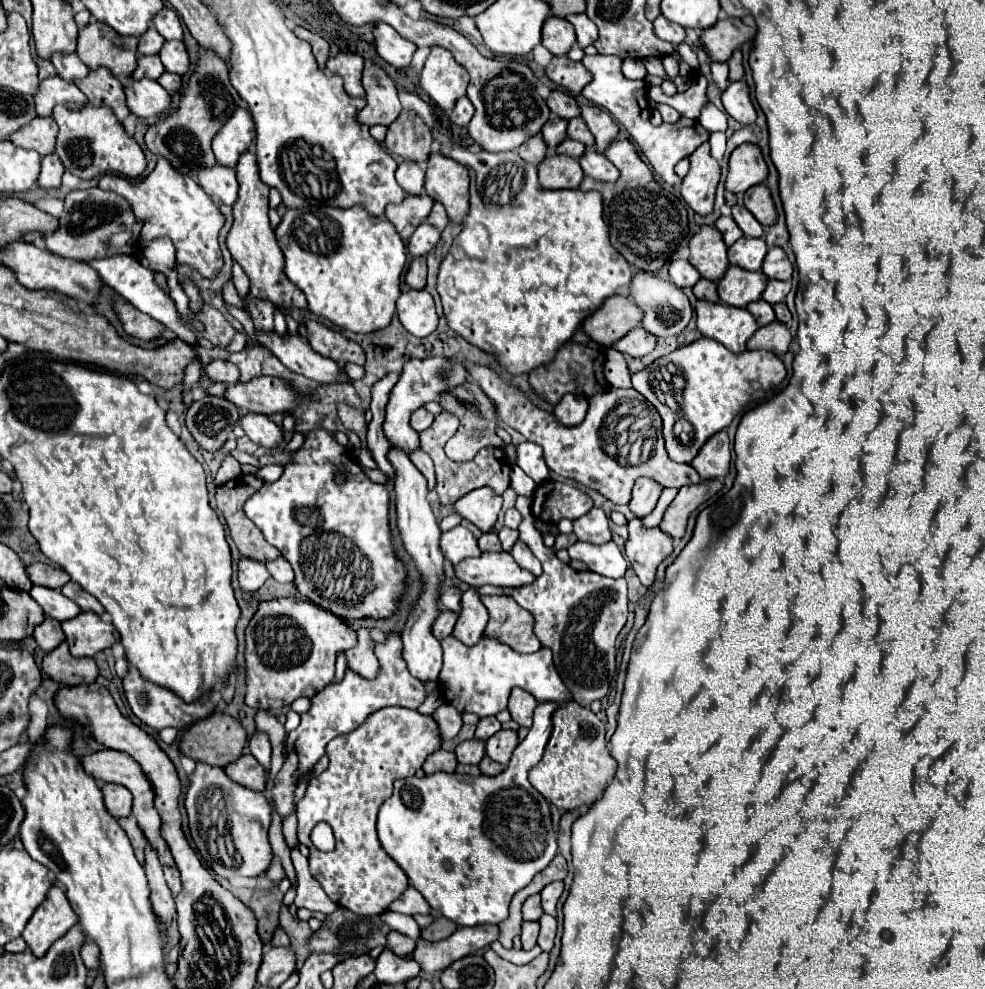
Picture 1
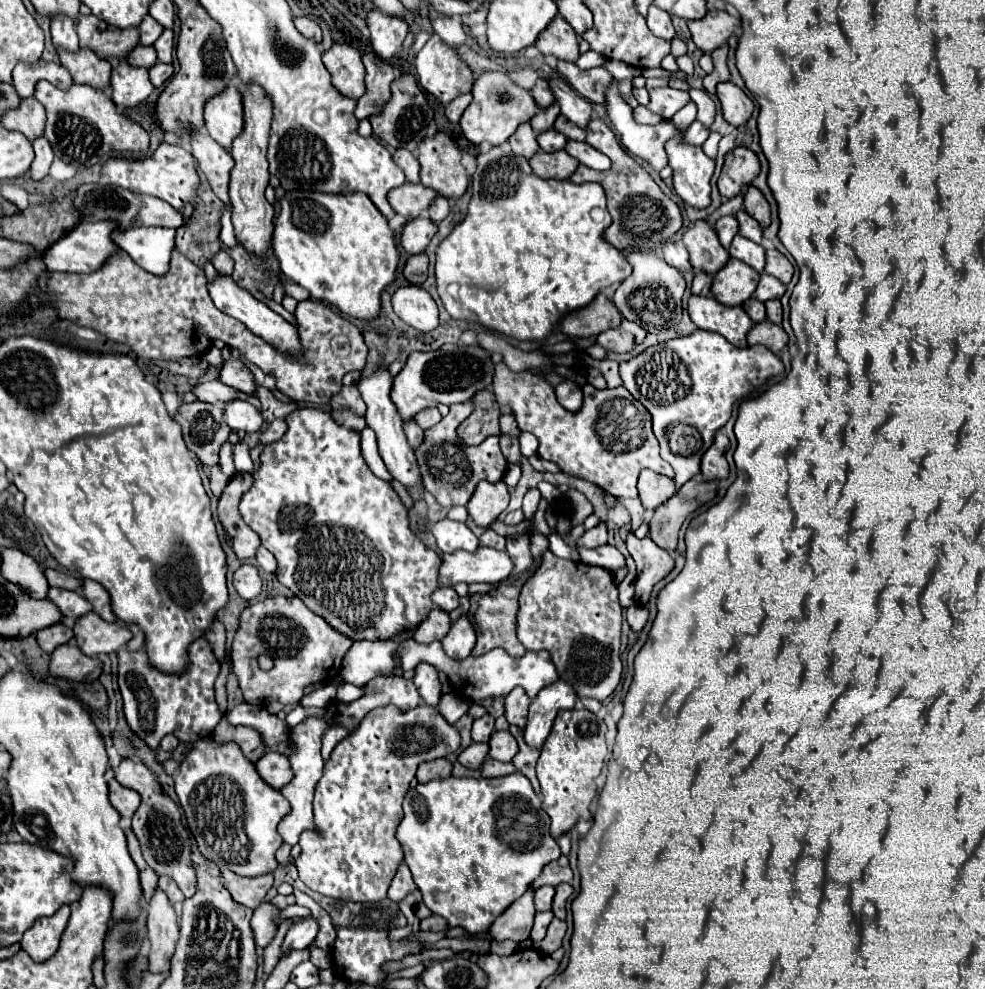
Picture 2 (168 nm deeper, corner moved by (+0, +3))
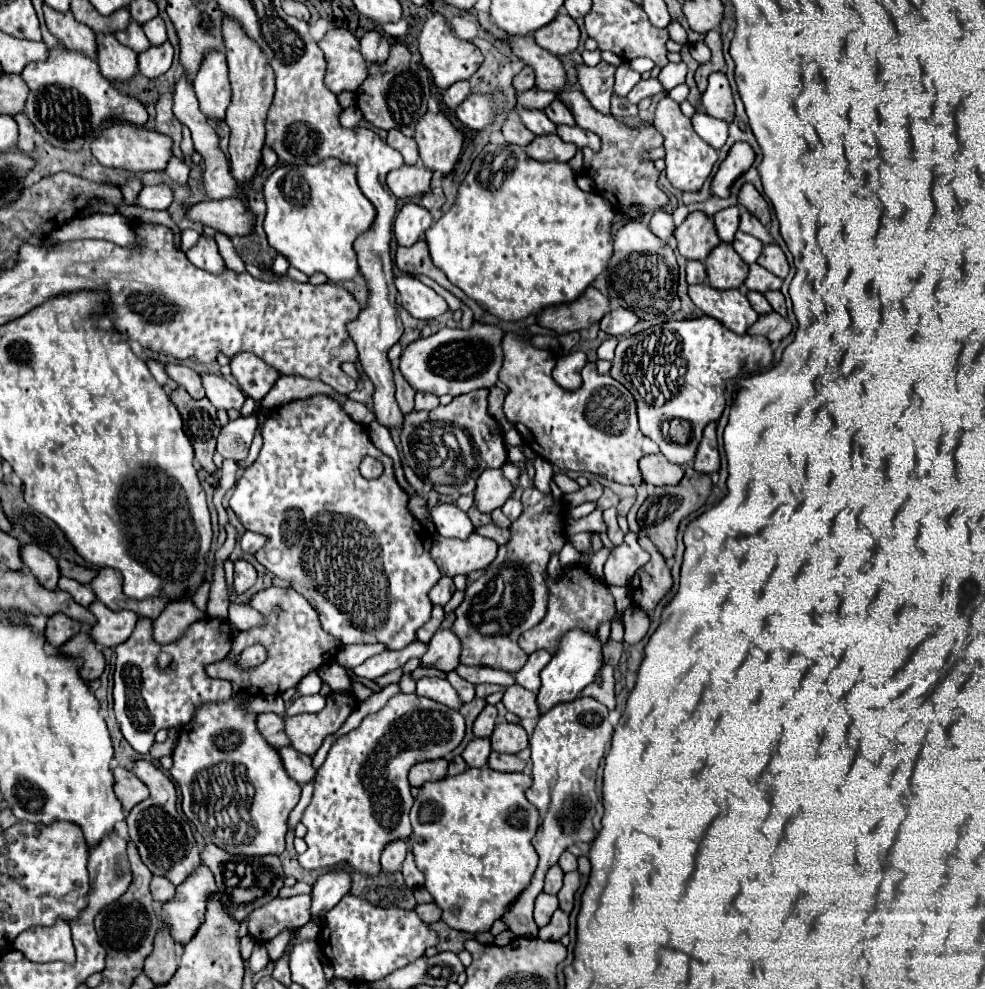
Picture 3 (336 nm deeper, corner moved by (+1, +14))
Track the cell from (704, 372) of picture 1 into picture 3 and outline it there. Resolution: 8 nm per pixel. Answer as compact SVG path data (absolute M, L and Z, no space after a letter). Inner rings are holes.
M702 316L664 322L622 338L614 352L610 376L632 392L638 406L640 430L660 446L660 452L668 460L682 466L694 460L706 424L722 416L726 380L771 365L772 348L764 336L734 334L716 318ZM674 418L690 422L692 436L688 444L668 442L662 436L662 422Z

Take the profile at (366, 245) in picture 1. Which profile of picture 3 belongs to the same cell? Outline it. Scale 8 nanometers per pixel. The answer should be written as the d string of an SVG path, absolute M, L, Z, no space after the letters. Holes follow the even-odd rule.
M328 158L314 166L280 166L264 182L264 200L264 232L268 242L278 254L286 256L292 266L308 276L322 272L330 282L350 280L358 274L352 244L358 234L372 226L376 210L360 192L352 164Z

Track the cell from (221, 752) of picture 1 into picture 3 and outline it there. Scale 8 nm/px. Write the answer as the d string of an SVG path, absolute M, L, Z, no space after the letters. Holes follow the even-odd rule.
M260 714L258 716L258 730L274 748L288 746L288 736L284 732L284 716Z

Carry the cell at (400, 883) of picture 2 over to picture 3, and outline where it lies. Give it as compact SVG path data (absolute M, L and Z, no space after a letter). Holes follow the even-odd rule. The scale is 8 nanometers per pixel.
M394 840L394 842L388 842L382 850L382 856L380 856L380 864L382 864L382 870L386 872L396 872L402 862L404 862L404 856L406 856L406 842L404 840Z

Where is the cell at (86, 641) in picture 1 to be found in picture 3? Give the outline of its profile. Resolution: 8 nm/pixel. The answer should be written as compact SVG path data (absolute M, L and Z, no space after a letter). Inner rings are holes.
M100 600L90 606L90 612L96 616L96 626L90 630L90 636L100 646L114 648L126 642L138 622L138 614L132 610L108 610Z

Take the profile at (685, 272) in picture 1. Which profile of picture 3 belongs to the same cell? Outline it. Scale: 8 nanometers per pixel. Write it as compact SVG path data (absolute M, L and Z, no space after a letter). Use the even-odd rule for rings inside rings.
M664 208L656 210L656 212L652 214L652 218L650 218L650 230L652 230L658 238L662 238L662 240L668 242L668 238L674 234L674 220L672 220L672 214L666 212Z

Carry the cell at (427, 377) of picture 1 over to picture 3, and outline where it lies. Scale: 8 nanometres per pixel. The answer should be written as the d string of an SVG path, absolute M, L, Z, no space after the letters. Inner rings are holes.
M474 322L468 330L442 328L428 338L418 338L400 356L400 372L416 390L426 390L436 396L460 396L478 388L492 388L502 366L502 338L498 326Z

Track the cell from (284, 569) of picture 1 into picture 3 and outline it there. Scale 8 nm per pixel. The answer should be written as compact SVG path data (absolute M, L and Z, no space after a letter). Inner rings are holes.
M244 532L240 536L240 548L242 552L248 552L248 554L254 554L258 548L264 546L264 536L260 534L254 534L254 532Z

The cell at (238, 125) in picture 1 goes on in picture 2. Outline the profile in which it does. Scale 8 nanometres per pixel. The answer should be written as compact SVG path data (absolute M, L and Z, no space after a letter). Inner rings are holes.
M229 85L227 91L205 105L205 127L209 135L227 151L231 151L233 139L241 135L245 127L243 113L243 97L235 85Z

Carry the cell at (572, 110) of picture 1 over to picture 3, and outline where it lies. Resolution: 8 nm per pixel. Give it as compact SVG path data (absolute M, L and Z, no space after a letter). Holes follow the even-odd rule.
M524 66L524 68L520 70L520 74L514 76L512 86L514 86L516 92L526 92L528 88L534 88L534 72L532 72L532 68L526 68L526 66Z

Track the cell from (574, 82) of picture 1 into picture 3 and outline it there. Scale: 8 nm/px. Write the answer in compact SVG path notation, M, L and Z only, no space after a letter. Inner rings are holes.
M600 62L594 68L578 66L578 84L584 92L584 96L590 100L590 104L602 112L610 114L610 96L614 86L614 66L608 62Z

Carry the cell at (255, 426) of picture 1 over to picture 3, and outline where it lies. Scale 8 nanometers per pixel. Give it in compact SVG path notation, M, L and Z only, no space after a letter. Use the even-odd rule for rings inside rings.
M200 374L206 398L216 406L216 408L242 408L244 404L244 394L240 392L238 386L230 384L228 380L224 380L220 374Z

